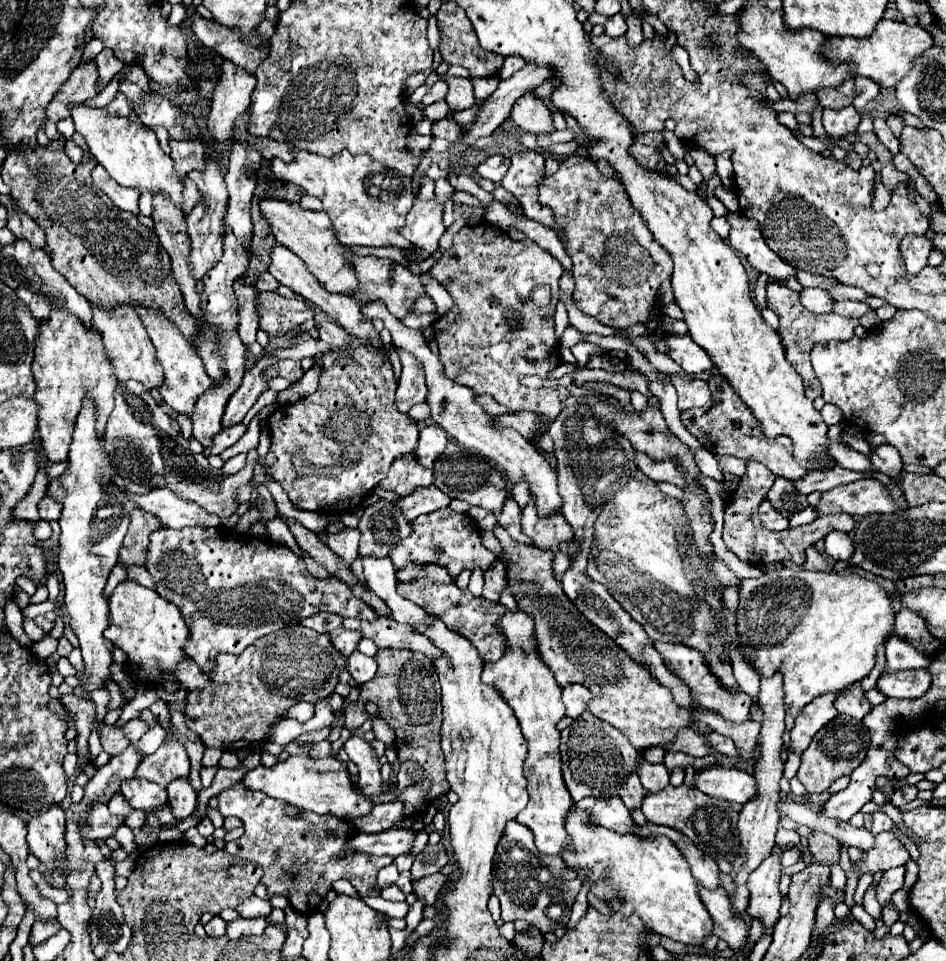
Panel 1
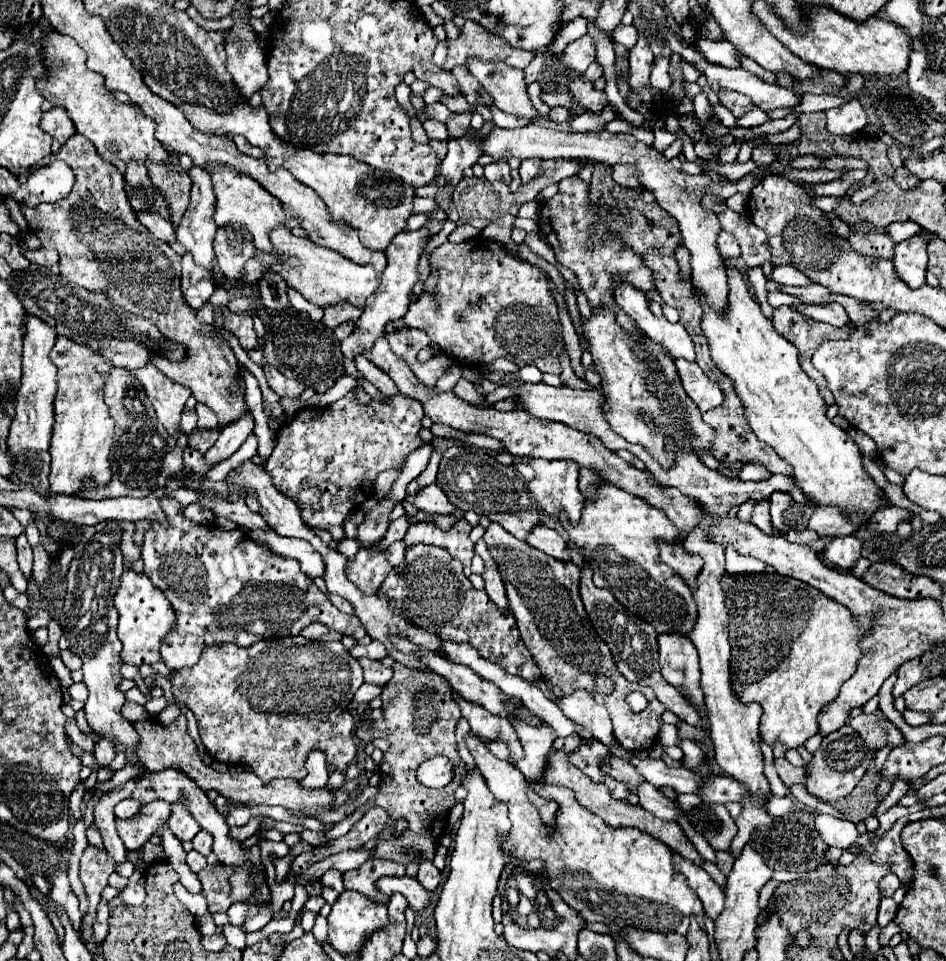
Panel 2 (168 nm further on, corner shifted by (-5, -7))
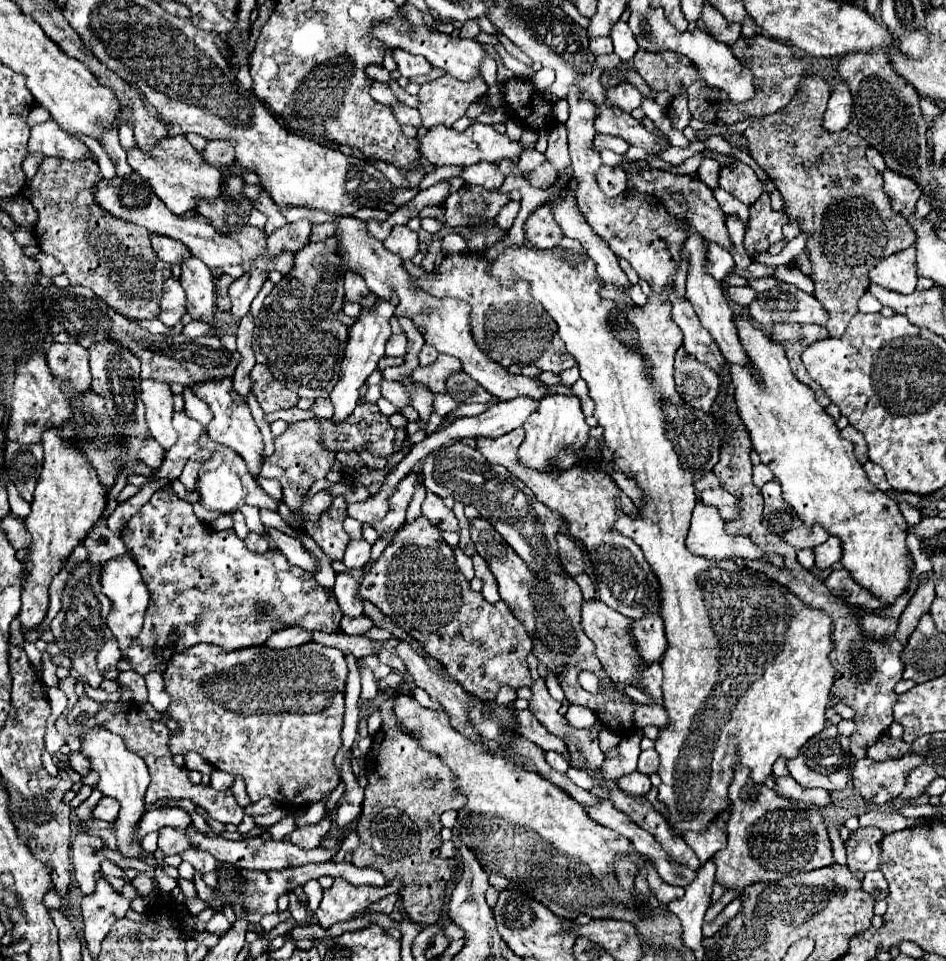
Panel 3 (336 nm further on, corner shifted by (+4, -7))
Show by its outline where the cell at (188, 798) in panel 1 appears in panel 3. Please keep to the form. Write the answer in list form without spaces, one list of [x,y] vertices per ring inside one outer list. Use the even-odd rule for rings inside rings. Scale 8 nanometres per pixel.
[[[170,828],[160,830],[158,850],[162,850],[164,854],[174,856],[174,854],[182,854],[188,848],[190,848],[190,844],[186,842],[186,834],[182,830],[170,830]]]

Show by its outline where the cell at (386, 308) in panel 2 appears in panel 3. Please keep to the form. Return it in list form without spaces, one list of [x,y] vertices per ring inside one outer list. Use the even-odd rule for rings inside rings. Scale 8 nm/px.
[[[380,300],[376,302],[376,306],[368,312],[362,312],[356,322],[350,326],[350,340],[346,346],[346,354],[342,360],[342,368],[340,368],[340,378],[334,386],[334,390],[330,392],[330,400],[334,404],[334,414],[332,420],[344,422],[356,408],[358,398],[360,398],[360,386],[366,382],[366,378],[378,368],[378,360],[384,356],[384,344],[390,338],[390,326],[388,320],[394,316],[396,304],[394,302],[386,302]]]

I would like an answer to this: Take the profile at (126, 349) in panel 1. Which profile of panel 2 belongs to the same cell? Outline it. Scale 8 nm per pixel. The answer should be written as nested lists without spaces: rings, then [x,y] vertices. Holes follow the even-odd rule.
[[[145,364],[143,368],[129,370],[129,374],[135,376],[143,384],[147,398],[151,400],[151,404],[157,412],[159,422],[165,426],[165,430],[173,438],[177,438],[183,404],[191,396],[191,392],[183,386],[177,386],[169,378],[165,378],[153,364]]]

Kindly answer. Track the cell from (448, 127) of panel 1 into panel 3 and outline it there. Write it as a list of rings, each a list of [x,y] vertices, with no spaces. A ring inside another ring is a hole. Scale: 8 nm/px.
[[[396,104],[396,106],[392,106],[392,114],[396,116],[396,120],[400,124],[414,124],[416,128],[422,124],[420,122],[420,114],[418,114],[416,108],[408,108],[404,104]]]

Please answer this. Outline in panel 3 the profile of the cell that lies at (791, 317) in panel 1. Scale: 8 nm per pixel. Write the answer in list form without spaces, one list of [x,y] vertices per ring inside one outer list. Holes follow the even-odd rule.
[[[774,324],[774,328],[772,328],[772,338],[774,338],[774,342],[778,342],[784,348],[794,376],[802,384],[806,384],[814,390],[818,404],[824,408],[830,404],[830,398],[826,398],[824,390],[808,376],[806,368],[802,366],[800,356],[808,344],[824,340],[826,336],[828,336],[828,330],[824,326],[816,326],[816,324],[810,324],[810,326],[808,324]]]

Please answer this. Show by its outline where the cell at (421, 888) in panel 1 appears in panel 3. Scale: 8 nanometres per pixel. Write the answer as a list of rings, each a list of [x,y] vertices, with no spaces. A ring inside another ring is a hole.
[[[322,862],[322,864],[304,864],[304,866],[296,866],[296,868],[286,868],[286,870],[270,870],[270,872],[262,872],[262,870],[238,870],[232,878],[226,878],[226,872],[220,872],[216,890],[228,900],[228,904],[234,908],[236,916],[246,914],[250,924],[256,924],[262,920],[262,916],[278,912],[278,898],[284,894],[294,892],[296,888],[304,886],[308,880],[316,880],[322,876],[332,876],[332,878],[344,878],[350,884],[370,884],[370,886],[386,886],[384,882],[384,874],[378,874],[378,870],[362,870],[356,868],[350,862]]]

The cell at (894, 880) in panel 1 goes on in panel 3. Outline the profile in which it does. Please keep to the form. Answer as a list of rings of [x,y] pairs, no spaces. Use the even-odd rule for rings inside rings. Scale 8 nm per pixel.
[[[880,870],[868,872],[862,880],[862,888],[874,896],[874,900],[884,900],[888,896],[888,882]]]

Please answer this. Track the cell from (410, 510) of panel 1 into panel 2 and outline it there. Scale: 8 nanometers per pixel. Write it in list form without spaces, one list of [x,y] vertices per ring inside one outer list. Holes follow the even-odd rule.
[[[403,514],[401,518],[397,518],[397,520],[393,520],[391,524],[389,524],[389,530],[387,530],[387,534],[381,538],[381,542],[377,542],[375,546],[379,546],[379,548],[387,548],[389,544],[393,544],[395,540],[403,540],[403,536],[405,536],[405,532],[407,532],[407,526],[409,526],[409,514]]]

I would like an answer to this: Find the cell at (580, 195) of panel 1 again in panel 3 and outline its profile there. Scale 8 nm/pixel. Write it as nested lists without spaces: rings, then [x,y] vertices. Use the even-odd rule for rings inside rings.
[[[548,204],[536,208],[534,214],[524,224],[524,236],[536,248],[554,248],[562,240],[562,230],[552,216],[552,208]]]

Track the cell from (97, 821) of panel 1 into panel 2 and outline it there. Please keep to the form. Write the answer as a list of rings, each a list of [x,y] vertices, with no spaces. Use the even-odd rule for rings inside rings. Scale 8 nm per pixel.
[[[155,800],[149,804],[143,804],[141,810],[129,818],[129,820],[115,820],[119,838],[123,840],[127,850],[139,850],[157,830],[159,822],[165,822],[171,814],[169,802]]]

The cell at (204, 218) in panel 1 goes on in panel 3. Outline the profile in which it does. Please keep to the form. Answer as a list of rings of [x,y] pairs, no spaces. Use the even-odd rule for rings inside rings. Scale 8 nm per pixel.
[[[168,278],[164,284],[164,294],[160,302],[158,320],[164,326],[174,326],[186,314],[186,294],[182,294],[182,286],[176,278]]]

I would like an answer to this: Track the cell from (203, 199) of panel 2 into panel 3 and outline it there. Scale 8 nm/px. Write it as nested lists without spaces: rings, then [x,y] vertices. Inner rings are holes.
[[[190,256],[182,262],[182,288],[186,290],[186,312],[192,316],[192,320],[208,324],[212,330],[216,328],[214,322],[214,276],[210,268],[196,256]]]

